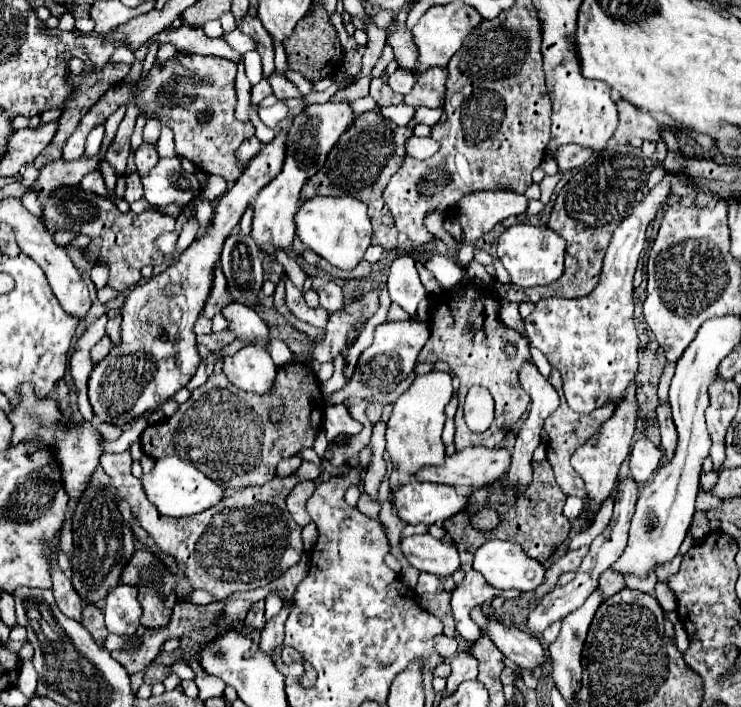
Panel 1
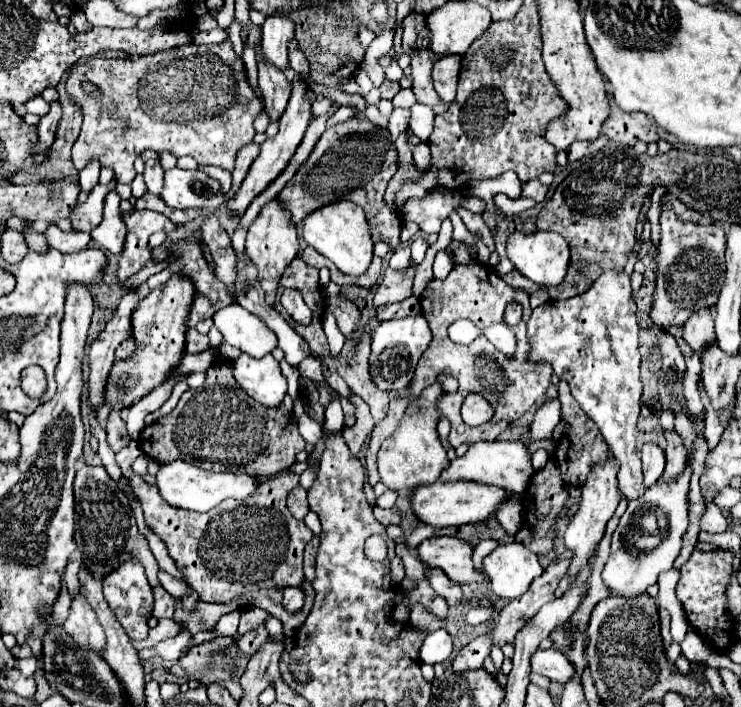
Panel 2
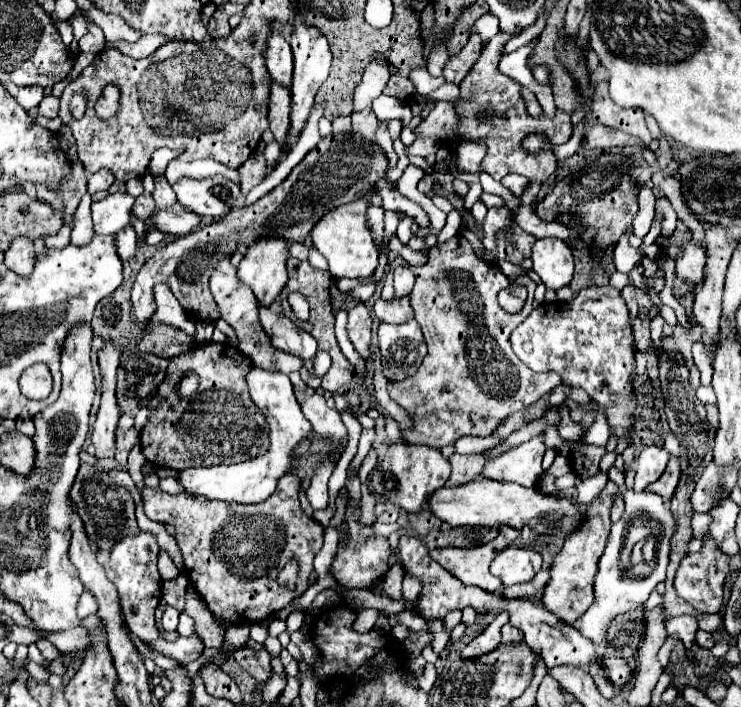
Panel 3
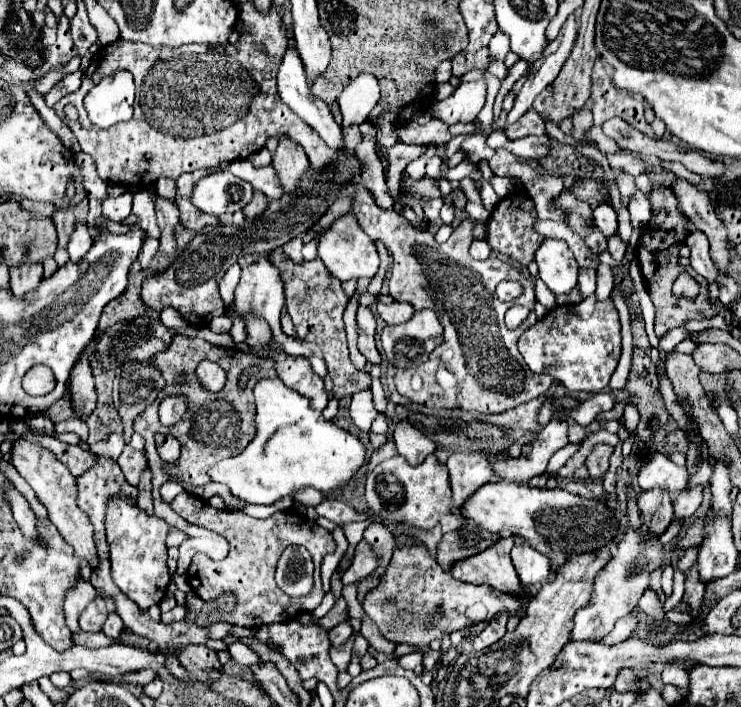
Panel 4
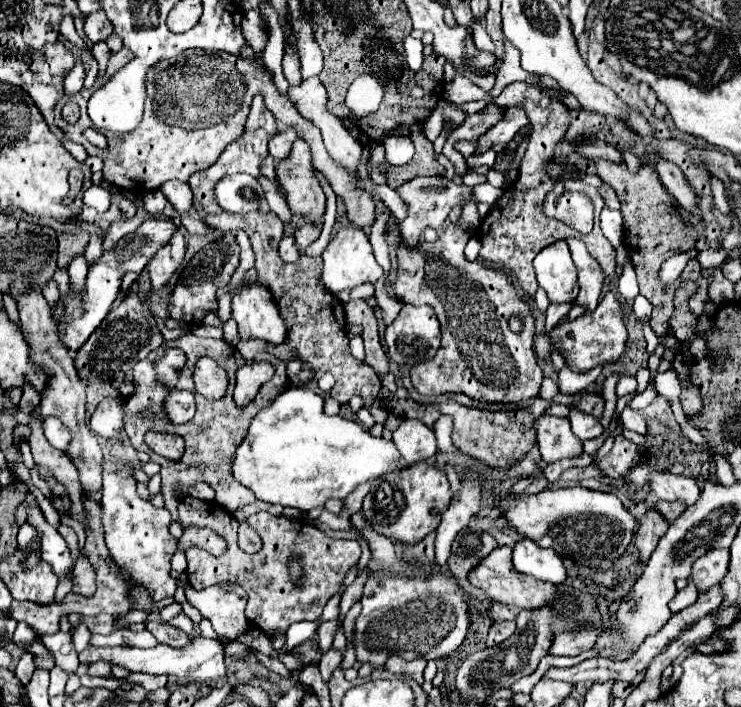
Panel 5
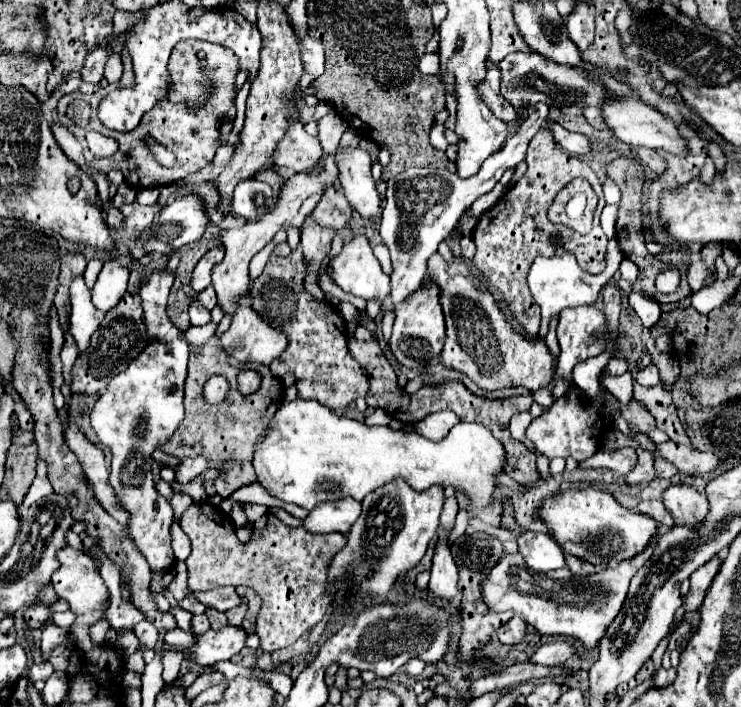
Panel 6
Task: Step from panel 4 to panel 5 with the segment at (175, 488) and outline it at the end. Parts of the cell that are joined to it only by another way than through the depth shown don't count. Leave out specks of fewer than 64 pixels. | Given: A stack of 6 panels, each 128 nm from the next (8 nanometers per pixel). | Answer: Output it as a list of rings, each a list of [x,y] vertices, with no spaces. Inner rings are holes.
[[[200,482],[200,484],[192,486],[188,494],[190,494],[190,496],[196,496],[196,498],[206,501],[213,501],[215,498],[215,491],[212,490],[212,488],[210,488],[206,482]]]

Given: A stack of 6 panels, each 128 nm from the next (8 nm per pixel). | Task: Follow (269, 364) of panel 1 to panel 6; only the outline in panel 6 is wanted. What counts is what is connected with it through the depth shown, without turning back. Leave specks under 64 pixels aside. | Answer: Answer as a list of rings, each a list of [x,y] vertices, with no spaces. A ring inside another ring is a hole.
[[[312,400],[284,402],[268,432],[256,444],[252,458],[258,482],[284,502],[312,510],[316,502],[352,496],[362,500],[368,492],[402,478],[416,492],[426,492],[432,484],[464,494],[468,502],[486,510],[492,506],[498,474],[506,466],[506,450],[488,428],[478,422],[458,422],[440,442],[432,442],[416,432],[392,430],[390,426],[366,426],[358,420],[338,416]]]

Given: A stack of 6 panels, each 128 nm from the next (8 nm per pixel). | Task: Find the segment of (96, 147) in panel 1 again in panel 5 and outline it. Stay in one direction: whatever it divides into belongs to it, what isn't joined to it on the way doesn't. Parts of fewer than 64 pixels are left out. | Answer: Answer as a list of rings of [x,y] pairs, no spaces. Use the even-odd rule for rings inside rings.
[[[76,256],[76,258],[70,262],[68,274],[70,274],[70,284],[72,284],[72,288],[80,292],[80,288],[84,288],[86,274],[88,274],[88,266],[86,266],[84,256]]]

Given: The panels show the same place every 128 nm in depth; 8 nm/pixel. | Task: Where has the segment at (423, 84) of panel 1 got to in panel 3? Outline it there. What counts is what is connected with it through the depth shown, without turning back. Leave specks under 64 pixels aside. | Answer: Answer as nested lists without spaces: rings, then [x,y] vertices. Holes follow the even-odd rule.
[[[472,34],[468,44],[448,60],[448,64],[444,66],[444,78],[448,82],[454,82],[454,84],[460,84],[464,80],[464,76],[472,70],[472,66],[476,64],[478,56],[480,56],[480,50],[482,50],[482,40],[480,40],[480,34]]]

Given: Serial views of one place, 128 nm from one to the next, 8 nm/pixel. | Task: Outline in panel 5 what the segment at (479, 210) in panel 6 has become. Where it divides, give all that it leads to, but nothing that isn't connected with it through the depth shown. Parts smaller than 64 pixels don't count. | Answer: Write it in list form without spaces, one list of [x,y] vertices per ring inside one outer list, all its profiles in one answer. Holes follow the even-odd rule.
[[[468,202],[462,208],[460,226],[448,226],[440,238],[430,244],[424,242],[416,252],[400,252],[398,250],[398,278],[394,284],[396,296],[402,302],[410,304],[432,304],[436,310],[436,316],[442,324],[442,346],[438,348],[436,356],[430,362],[422,362],[410,370],[414,388],[420,394],[444,394],[444,392],[464,392],[472,398],[486,400],[486,402],[510,402],[518,404],[522,400],[532,400],[538,396],[540,384],[544,380],[544,372],[540,368],[538,358],[534,358],[532,352],[532,336],[534,336],[534,318],[530,314],[530,306],[516,298],[516,286],[508,282],[506,274],[500,270],[490,268],[484,262],[470,262],[464,258],[464,246],[470,240],[462,228],[480,226],[480,214],[478,204]],[[518,318],[522,320],[524,328],[516,334],[510,330],[510,320]]]

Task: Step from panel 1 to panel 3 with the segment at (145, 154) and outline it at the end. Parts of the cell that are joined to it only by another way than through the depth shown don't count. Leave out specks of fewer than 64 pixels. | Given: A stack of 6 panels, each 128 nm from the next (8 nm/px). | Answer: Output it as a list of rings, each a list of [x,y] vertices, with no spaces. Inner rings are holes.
[[[156,178],[156,190],[154,190],[152,198],[154,198],[158,210],[166,210],[176,202],[176,194],[174,194],[172,186],[166,182],[166,178]]]

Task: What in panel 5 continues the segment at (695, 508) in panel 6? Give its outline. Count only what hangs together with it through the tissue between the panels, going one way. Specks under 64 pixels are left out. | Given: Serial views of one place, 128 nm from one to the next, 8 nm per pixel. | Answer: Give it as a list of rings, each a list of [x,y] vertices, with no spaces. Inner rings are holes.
[[[652,474],[650,488],[658,500],[682,500],[686,506],[692,506],[700,498],[700,488],[694,478],[674,476],[674,474]]]

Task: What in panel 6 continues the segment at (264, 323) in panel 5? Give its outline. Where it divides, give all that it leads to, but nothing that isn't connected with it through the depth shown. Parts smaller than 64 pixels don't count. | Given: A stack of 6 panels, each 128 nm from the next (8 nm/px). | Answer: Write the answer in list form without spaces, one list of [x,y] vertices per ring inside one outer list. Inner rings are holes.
[[[246,302],[236,310],[234,320],[222,334],[220,342],[224,352],[242,364],[272,364],[272,360],[276,360],[286,348],[284,336],[274,328],[268,328]]]

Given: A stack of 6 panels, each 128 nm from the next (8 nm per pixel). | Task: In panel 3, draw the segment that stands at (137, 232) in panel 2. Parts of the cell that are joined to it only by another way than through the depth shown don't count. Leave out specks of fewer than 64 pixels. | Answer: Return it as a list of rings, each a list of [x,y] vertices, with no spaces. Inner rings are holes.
[[[176,202],[172,208],[158,210],[146,220],[146,224],[152,224],[152,220],[162,232],[174,232],[176,236],[184,236],[200,226],[200,216],[190,212],[188,208],[182,208],[180,202]]]

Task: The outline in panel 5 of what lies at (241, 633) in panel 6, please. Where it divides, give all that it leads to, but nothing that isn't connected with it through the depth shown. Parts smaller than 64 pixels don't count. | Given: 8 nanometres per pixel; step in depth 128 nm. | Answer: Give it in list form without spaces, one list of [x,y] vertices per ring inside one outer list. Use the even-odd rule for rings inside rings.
[[[194,636],[186,646],[174,648],[168,644],[158,644],[156,648],[86,648],[78,658],[80,662],[92,664],[96,660],[106,660],[114,662],[118,666],[128,668],[130,672],[146,672],[146,674],[174,674],[180,678],[192,678],[196,682],[210,682],[226,676],[226,664],[224,664],[224,648],[226,640],[222,638],[204,638],[204,636]]]

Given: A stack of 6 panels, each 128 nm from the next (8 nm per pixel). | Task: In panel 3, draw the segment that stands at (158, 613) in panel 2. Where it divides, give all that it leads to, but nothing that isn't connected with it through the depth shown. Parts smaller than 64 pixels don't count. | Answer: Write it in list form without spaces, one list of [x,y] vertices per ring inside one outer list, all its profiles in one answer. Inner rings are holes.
[[[166,608],[164,616],[162,616],[162,630],[174,632],[178,628],[178,616],[180,616],[180,612],[176,608]]]

